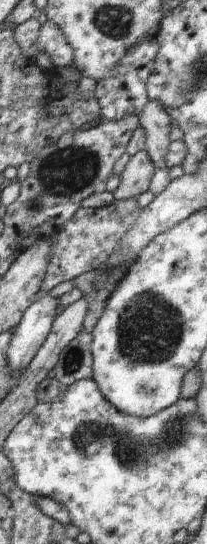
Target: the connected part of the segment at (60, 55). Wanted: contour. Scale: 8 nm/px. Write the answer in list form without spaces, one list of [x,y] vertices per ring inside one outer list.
[[[48,20],[41,26],[38,48],[50,57],[56,68],[72,67],[75,64],[74,47],[55,22]]]

